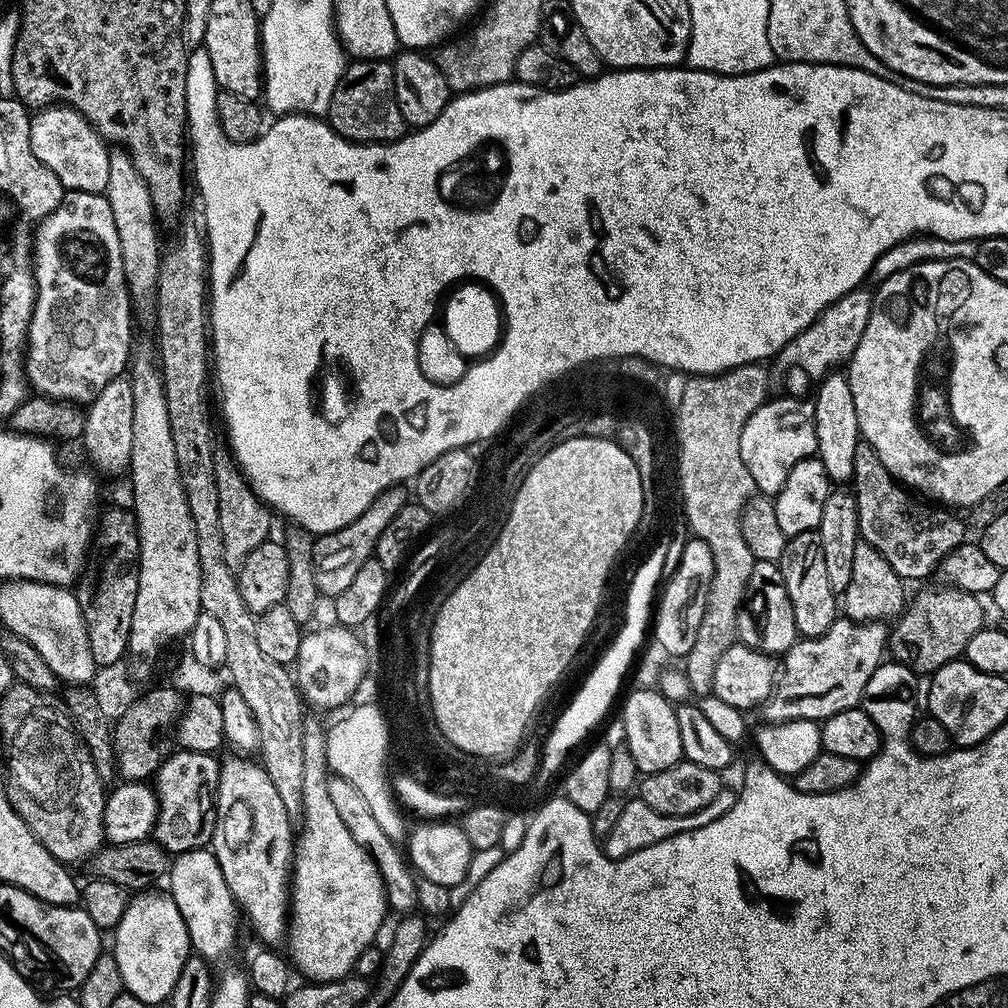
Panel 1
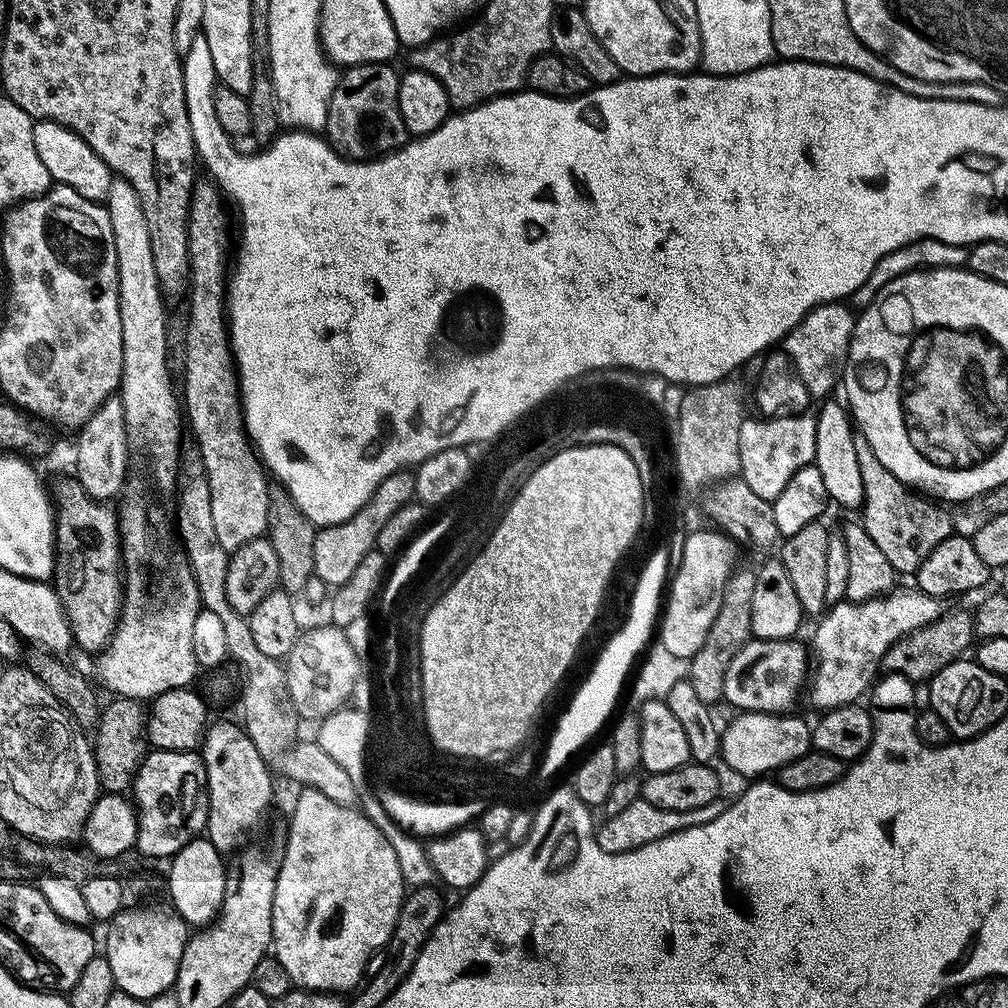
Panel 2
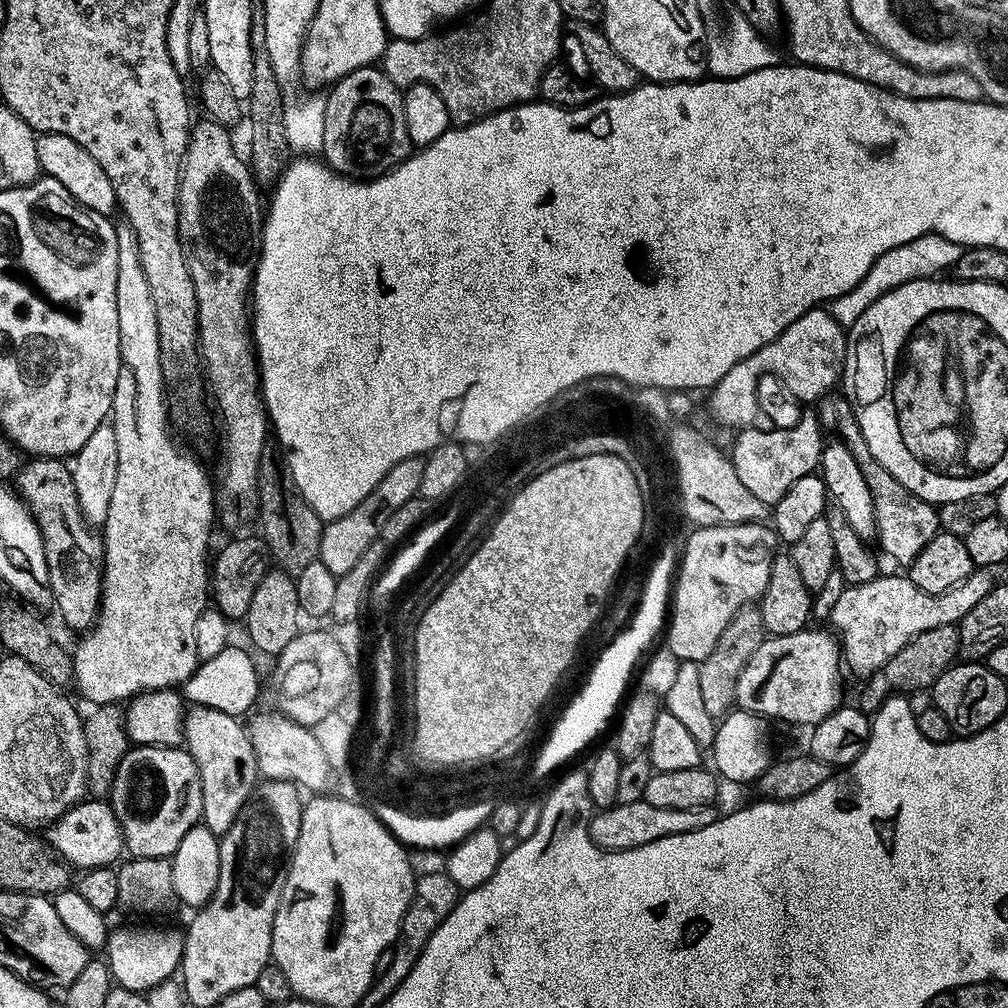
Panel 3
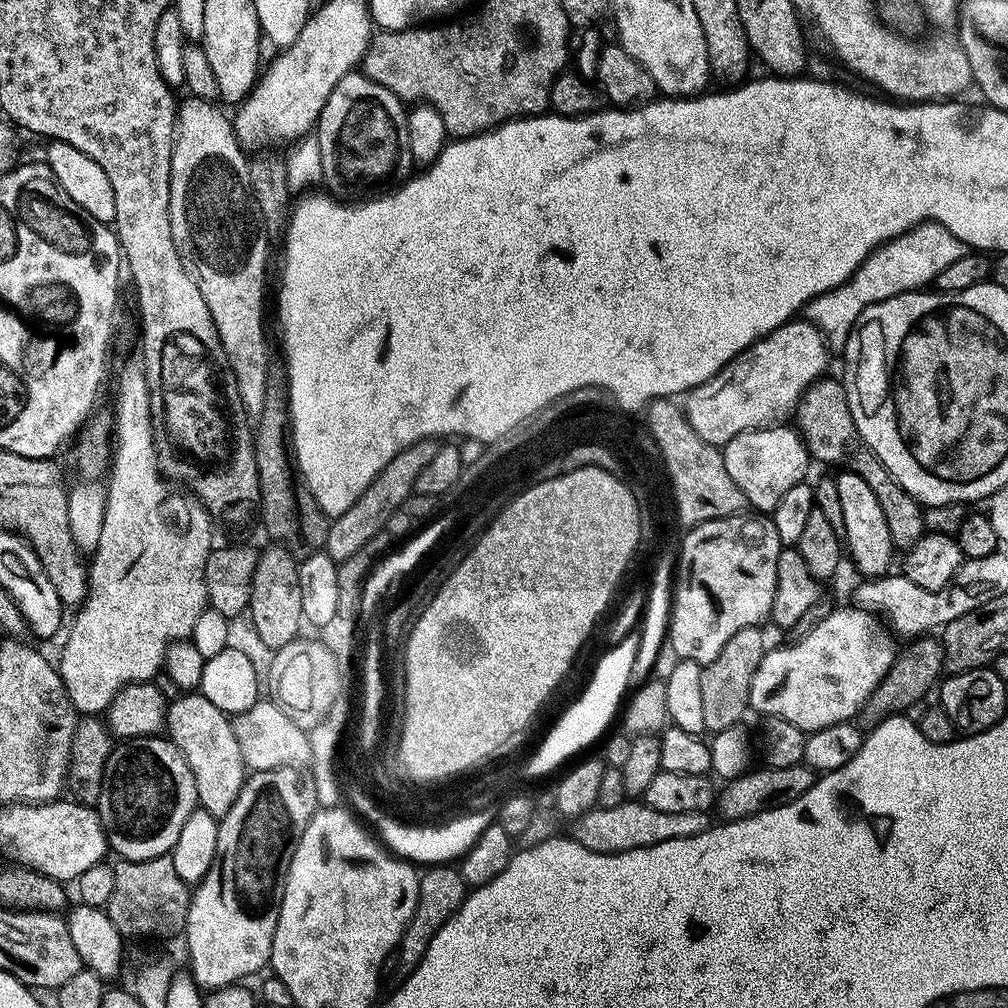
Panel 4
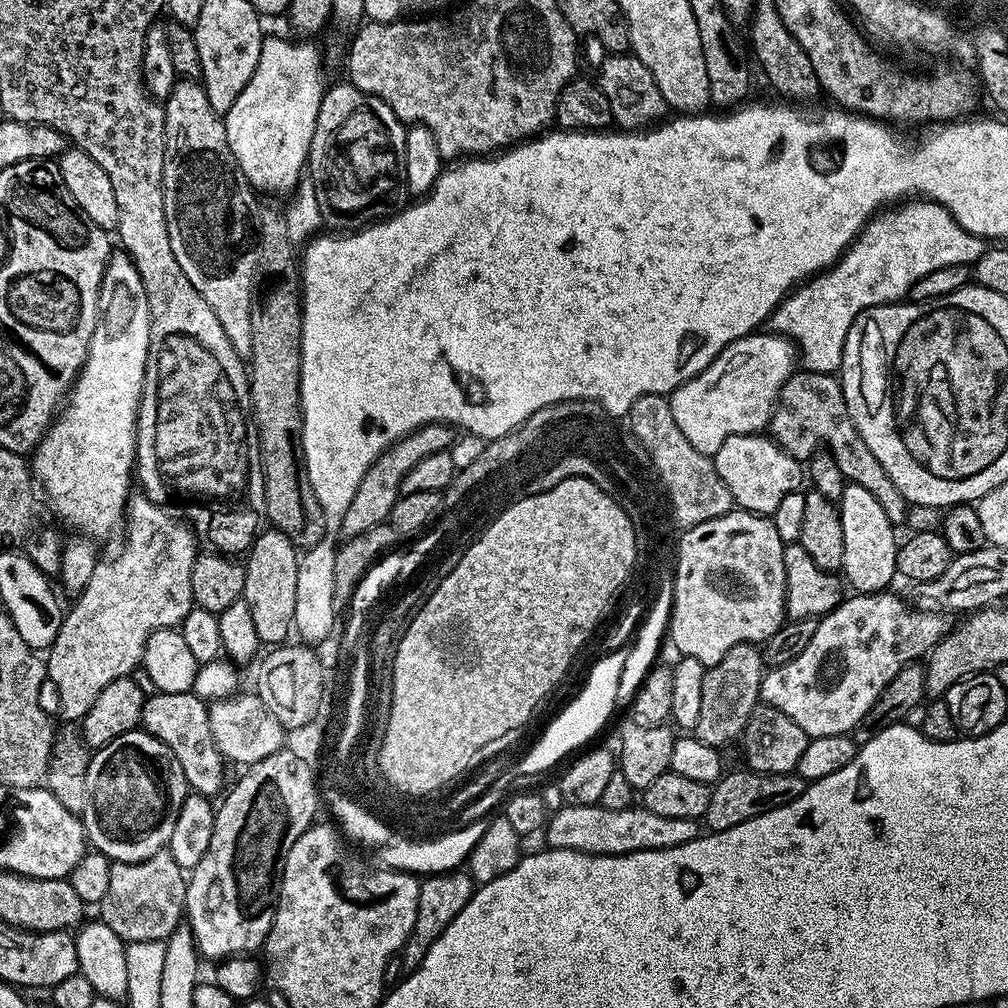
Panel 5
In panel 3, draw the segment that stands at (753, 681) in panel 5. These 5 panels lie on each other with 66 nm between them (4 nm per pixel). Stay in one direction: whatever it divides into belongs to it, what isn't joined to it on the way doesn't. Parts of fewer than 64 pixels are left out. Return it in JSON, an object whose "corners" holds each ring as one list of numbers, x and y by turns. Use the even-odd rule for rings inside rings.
{"corners":[[740,606,732,612,730,622,719,629,714,650,706,659,699,661,698,679,702,689,702,699,706,710,714,717,723,718,733,711,736,703,736,683,738,674,742,674,742,666,758,650,758,646,766,639,764,623,760,617,760,609,756,606]]}

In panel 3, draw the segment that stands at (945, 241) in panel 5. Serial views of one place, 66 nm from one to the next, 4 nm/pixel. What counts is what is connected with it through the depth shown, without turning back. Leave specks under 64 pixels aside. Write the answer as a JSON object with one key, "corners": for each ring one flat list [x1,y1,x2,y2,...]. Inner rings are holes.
{"corners":[[935,234,919,236,914,238,914,242,894,246,894,250,886,250,886,254,882,254,882,258,878,258,874,262,874,266,870,266,866,278,862,278,862,282,858,282,858,286,854,286,854,290,831,301,830,313,841,327,847,330,852,327,854,322,858,322,858,318,868,307,874,302,878,302,878,298,882,298,882,294,911,280,936,278,947,273,944,272,947,268,948,271,955,269,958,258,962,258,963,253,964,248,961,245,950,242,950,238,942,238]]}

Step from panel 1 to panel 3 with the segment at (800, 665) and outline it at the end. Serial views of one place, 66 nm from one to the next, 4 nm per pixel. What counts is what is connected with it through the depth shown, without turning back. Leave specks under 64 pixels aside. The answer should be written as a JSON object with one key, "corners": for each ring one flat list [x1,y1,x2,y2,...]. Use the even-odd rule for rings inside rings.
{"corners":[[878,574,870,582,850,584,842,590,830,624,838,637,846,668,848,664,850,671,857,672,860,678,867,678,918,634,947,624,959,625,962,617,964,608,960,608,960,596,926,594,926,590,918,590,907,575]]}

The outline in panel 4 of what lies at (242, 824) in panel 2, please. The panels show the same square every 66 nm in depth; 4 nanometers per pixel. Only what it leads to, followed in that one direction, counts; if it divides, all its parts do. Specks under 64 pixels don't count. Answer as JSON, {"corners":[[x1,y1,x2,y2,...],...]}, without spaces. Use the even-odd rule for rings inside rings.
{"corners":[[193,690,178,696,166,708,167,735,178,746,178,750,182,750,192,768,199,807,214,817,225,816,234,798,238,798,246,779,246,765,233,721,199,691]]}

